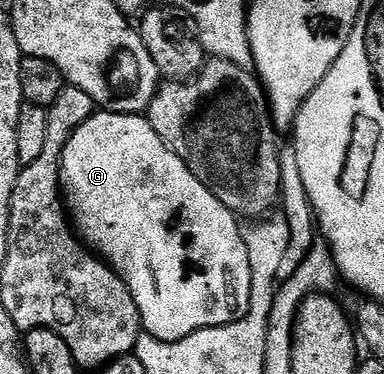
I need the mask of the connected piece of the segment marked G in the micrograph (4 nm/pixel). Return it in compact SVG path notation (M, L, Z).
M96 111L83 121L66 143L64 156L60 158L62 178L62 200L70 214L71 224L85 245L91 247L113 271L121 277L134 299L140 312L140 324L143 332L160 340L180 340L199 329L209 329L219 325L228 325L239 317L248 314L250 307L250 255L246 255L244 236L240 234L241 222L237 214L214 196L203 183L190 171L190 167L154 131L147 116L135 113L117 113L115 111Z

